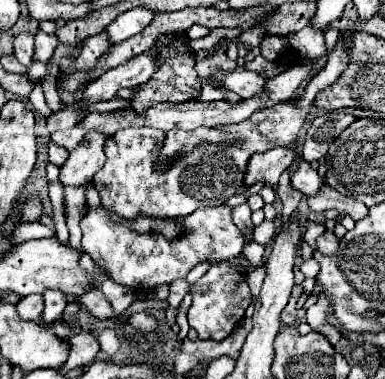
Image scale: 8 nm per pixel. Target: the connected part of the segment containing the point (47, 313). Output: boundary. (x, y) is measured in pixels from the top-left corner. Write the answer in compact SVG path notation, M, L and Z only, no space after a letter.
M45 291L45 311L43 311L43 321L53 323L63 309L67 307L67 297L61 295L61 291Z

